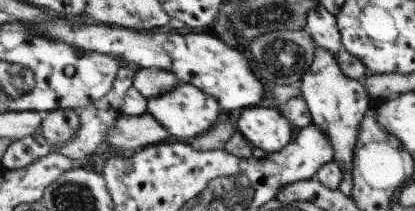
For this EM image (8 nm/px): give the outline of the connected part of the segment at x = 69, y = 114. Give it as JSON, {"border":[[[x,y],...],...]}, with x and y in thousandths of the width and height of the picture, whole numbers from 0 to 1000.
{"border":[[[137,517],[101,536],[101,630],[123,682],[161,678],[195,611],[190,526],[183,517]]]}

